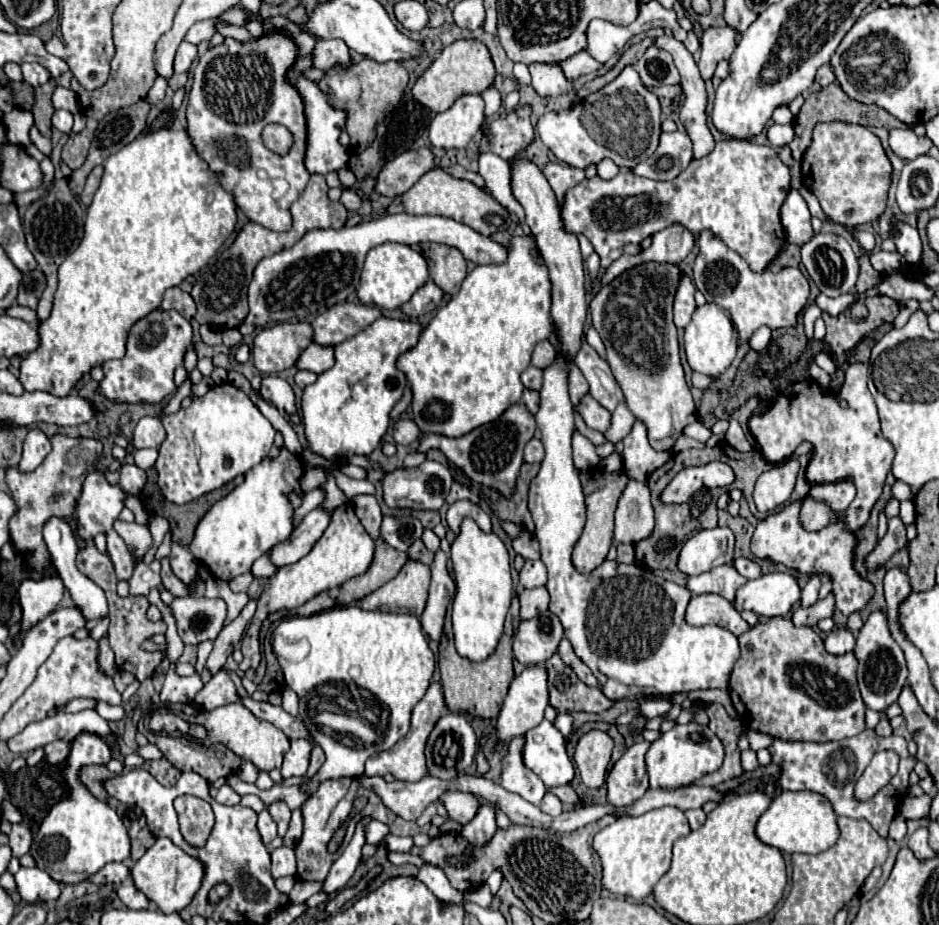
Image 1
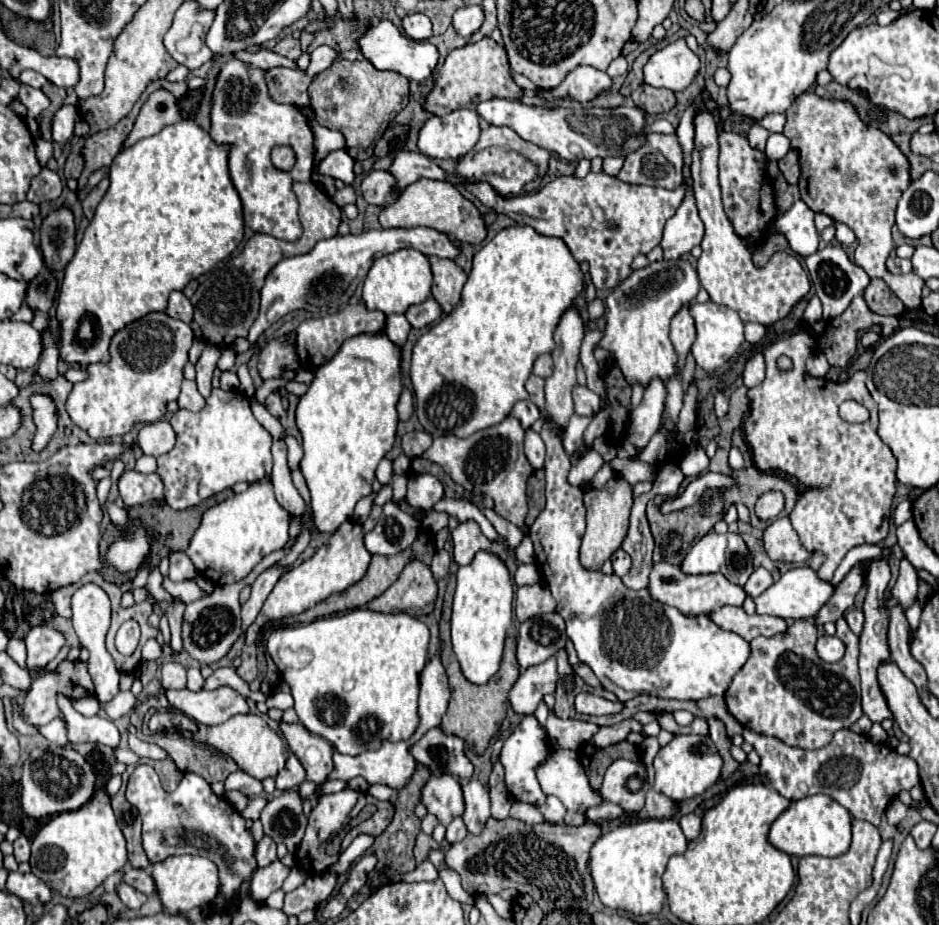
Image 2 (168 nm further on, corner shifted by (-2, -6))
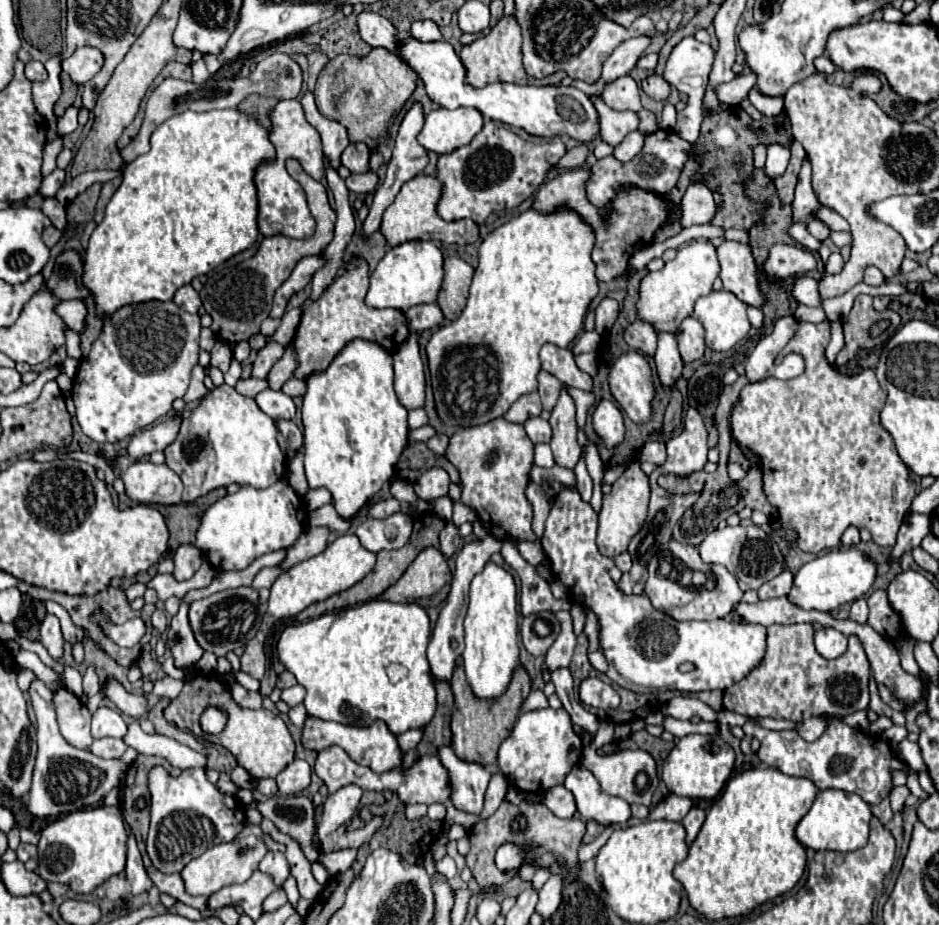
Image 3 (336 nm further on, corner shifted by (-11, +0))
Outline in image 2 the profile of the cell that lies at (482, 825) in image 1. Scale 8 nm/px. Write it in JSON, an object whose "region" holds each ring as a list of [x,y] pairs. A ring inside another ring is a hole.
{"region":[[[471,779],[467,785],[463,785],[463,795],[465,795],[463,821],[467,825],[467,831],[471,835],[481,835],[487,819],[491,817],[489,791],[479,781]]]}

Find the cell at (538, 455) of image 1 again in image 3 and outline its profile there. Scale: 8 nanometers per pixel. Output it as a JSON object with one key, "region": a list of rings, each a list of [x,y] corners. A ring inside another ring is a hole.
{"region":[[[532,417],[524,423],[526,435],[530,437],[532,443],[548,443],[550,441],[550,423],[544,421],[542,417]]]}

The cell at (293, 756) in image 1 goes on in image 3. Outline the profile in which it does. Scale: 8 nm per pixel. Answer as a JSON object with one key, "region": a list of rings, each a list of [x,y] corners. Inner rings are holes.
{"region":[[[294,759],[288,767],[284,767],[276,775],[278,793],[280,795],[300,795],[310,785],[310,775],[312,775],[312,767],[302,759]]]}

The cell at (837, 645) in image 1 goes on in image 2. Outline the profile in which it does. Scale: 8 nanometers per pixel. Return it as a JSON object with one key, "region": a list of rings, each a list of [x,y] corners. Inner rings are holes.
{"region":[[[823,635],[817,641],[817,655],[827,663],[835,663],[845,655],[845,643],[835,635]]]}

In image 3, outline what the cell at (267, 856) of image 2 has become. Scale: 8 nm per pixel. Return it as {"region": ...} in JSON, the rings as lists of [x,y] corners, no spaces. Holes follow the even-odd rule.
{"region":[[[278,851],[266,853],[266,857],[260,861],[260,867],[258,867],[258,869],[274,879],[276,889],[284,889],[284,883],[286,883],[286,879],[290,877],[288,861],[286,861],[284,853],[278,853]]]}

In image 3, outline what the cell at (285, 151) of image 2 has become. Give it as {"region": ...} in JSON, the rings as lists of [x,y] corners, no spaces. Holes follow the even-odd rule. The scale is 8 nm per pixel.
{"region":[[[288,159],[286,169],[302,185],[302,189],[304,189],[304,193],[308,197],[308,207],[312,209],[312,215],[316,219],[316,233],[314,233],[314,237],[304,239],[304,241],[288,239],[284,235],[266,237],[260,243],[256,255],[250,257],[248,261],[236,265],[232,271],[228,267],[218,267],[208,275],[208,281],[204,283],[204,287],[200,291],[200,299],[202,299],[202,305],[204,305],[206,313],[210,313],[212,319],[214,319],[210,329],[214,331],[214,335],[220,341],[236,343],[236,341],[246,341],[252,335],[256,335],[260,331],[260,323],[270,313],[274,291],[290,277],[296,263],[302,257],[320,255],[328,247],[328,243],[332,241],[336,213],[332,211],[332,207],[328,203],[326,187],[320,181],[312,179],[308,173],[304,173],[302,165],[296,159]]]}

